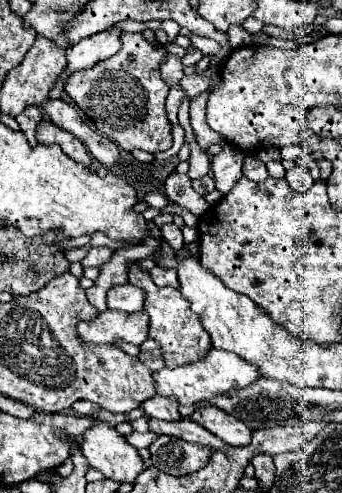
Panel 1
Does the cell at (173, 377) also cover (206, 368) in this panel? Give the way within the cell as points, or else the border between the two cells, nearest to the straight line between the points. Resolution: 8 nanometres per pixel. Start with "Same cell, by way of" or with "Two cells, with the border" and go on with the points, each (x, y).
Same cell, by way of (190, 375)

